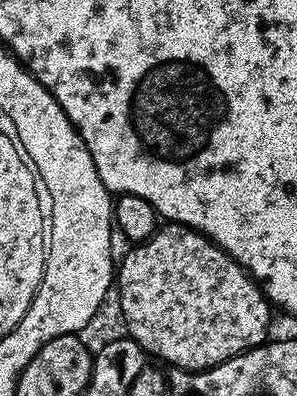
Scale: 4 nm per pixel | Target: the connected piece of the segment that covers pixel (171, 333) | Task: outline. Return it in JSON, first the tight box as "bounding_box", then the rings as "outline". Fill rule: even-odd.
{"bounding_box":[117,222,271,371],"outline":[[[168,222],[154,231],[144,243],[134,244],[131,252],[123,259],[123,264],[117,267],[117,289],[119,285],[119,307],[123,310],[123,319],[127,322],[126,334],[135,342],[143,346],[148,355],[154,355],[156,359],[171,364],[172,367],[183,367],[186,371],[206,371],[208,367],[215,367],[219,363],[229,361],[229,357],[237,357],[254,347],[264,346],[268,338],[267,326],[271,323],[271,311],[269,300],[259,287],[259,284],[247,274],[247,271],[236,259],[230,259],[213,240],[192,227],[185,227],[181,223]]]}

